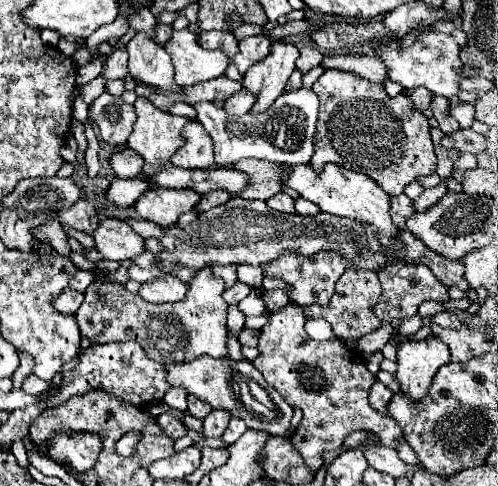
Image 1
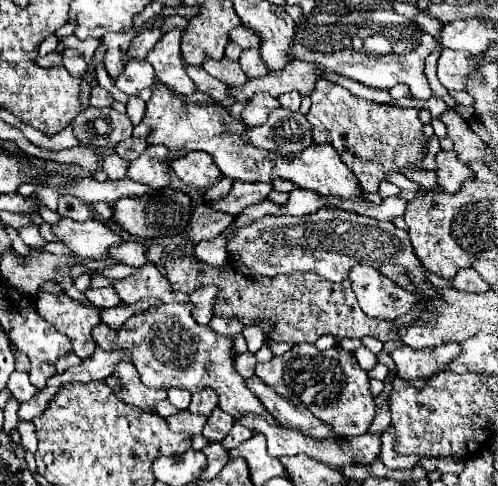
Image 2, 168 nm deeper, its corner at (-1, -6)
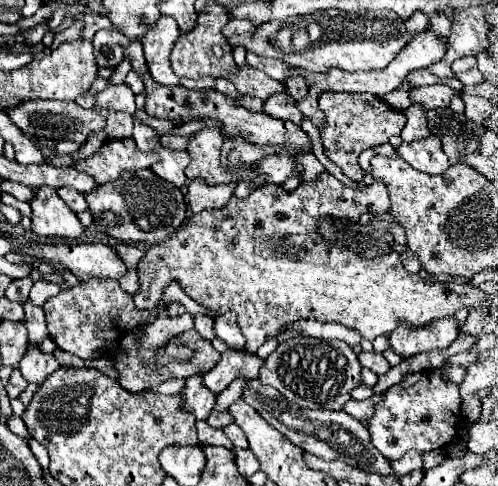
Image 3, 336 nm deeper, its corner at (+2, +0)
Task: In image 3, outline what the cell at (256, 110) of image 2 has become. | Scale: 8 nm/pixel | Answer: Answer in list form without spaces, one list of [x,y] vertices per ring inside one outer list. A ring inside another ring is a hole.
[[[276,94],[276,96],[272,96],[272,100],[266,100],[264,102],[264,112],[272,118],[278,118],[278,120],[290,120],[296,126],[302,124],[300,110],[296,108],[294,100],[286,94]]]

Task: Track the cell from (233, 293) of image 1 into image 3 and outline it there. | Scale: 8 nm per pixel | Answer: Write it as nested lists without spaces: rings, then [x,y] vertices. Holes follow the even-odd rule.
[[[226,312],[226,314],[218,316],[216,324],[214,324],[214,330],[216,330],[216,336],[220,340],[224,340],[230,348],[236,348],[236,350],[244,348],[244,336],[238,328],[234,312]]]

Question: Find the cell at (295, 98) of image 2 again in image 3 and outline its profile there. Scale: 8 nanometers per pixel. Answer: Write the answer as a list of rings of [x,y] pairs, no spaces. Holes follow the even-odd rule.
[[[304,76],[290,78],[288,84],[286,84],[286,88],[288,88],[288,96],[292,96],[294,100],[304,100],[308,96],[308,90],[310,90],[310,86],[308,86],[308,82],[306,82]]]

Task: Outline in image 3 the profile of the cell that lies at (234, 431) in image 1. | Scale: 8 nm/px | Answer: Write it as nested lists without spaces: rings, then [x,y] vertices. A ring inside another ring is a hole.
[[[228,424],[228,426],[224,428],[224,434],[232,440],[232,444],[234,444],[236,448],[248,448],[248,440],[246,440],[244,432],[242,432],[236,424]]]

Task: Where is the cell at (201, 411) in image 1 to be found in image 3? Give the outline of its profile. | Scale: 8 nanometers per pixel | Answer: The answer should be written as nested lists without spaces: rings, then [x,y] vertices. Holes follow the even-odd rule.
[[[226,350],[222,352],[220,362],[216,364],[216,368],[208,374],[204,374],[204,384],[220,394],[230,382],[238,380],[238,378],[258,378],[258,370],[264,366],[264,360],[258,358],[256,354],[248,354],[242,350]]]

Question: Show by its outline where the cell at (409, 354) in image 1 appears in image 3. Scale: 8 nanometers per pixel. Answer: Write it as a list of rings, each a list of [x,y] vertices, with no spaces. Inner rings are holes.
[[[454,314],[434,320],[432,324],[426,324],[422,328],[410,328],[408,324],[400,324],[390,334],[390,346],[402,358],[410,358],[418,352],[448,348],[458,338],[458,332],[460,322]]]

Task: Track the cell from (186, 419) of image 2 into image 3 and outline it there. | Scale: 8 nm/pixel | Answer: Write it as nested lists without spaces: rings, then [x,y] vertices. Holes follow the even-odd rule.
[[[202,376],[188,378],[182,396],[184,396],[184,408],[188,408],[188,412],[194,412],[196,420],[206,420],[216,402],[216,394],[210,392],[210,388],[204,388]]]

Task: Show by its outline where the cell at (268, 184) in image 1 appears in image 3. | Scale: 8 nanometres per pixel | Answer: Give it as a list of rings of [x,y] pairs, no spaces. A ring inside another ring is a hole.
[[[192,180],[188,184],[188,204],[190,210],[194,214],[208,210],[208,208],[224,208],[224,204],[230,200],[230,196],[234,194],[232,184],[224,184],[224,186],[208,186],[202,180]]]

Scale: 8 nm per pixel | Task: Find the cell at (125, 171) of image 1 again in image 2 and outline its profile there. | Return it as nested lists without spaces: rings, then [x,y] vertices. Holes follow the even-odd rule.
[[[149,146],[135,162],[129,164],[127,176],[131,180],[149,184],[157,190],[169,186],[169,166],[163,166],[163,158],[167,156],[167,148]]]

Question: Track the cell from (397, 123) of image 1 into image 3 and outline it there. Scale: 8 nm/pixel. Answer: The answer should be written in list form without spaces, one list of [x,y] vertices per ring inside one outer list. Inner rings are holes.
[[[322,92],[318,96],[318,106],[326,114],[326,126],[320,130],[324,142],[324,154],[352,180],[362,180],[364,172],[358,164],[362,150],[388,142],[390,136],[400,136],[406,124],[402,112],[392,110],[382,98],[368,94],[346,94],[346,92]]]

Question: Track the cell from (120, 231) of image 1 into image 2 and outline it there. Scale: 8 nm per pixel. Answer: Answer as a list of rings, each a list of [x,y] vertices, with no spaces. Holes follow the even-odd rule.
[[[61,218],[61,222],[57,226],[53,226],[51,230],[77,256],[89,258],[89,260],[107,260],[109,250],[113,246],[119,246],[125,242],[123,238],[119,238],[117,232],[107,228],[101,220],[75,222],[71,218]]]

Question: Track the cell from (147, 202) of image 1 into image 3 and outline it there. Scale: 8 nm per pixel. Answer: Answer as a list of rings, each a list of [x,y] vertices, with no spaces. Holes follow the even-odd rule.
[[[150,168],[128,172],[114,182],[106,182],[96,186],[92,192],[84,194],[96,228],[122,242],[148,242],[158,244],[174,234],[184,218],[186,218],[186,202],[180,188],[168,184],[160,176],[156,176]]]

